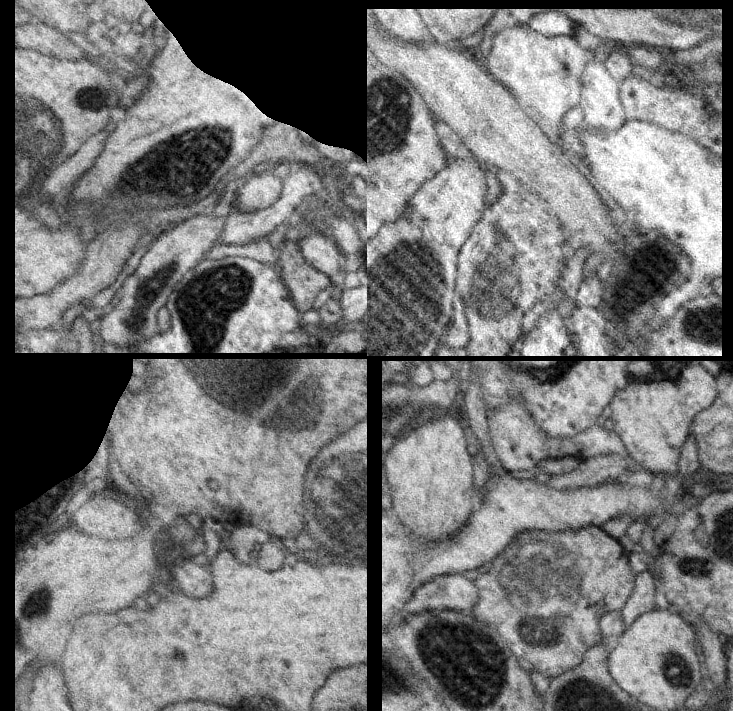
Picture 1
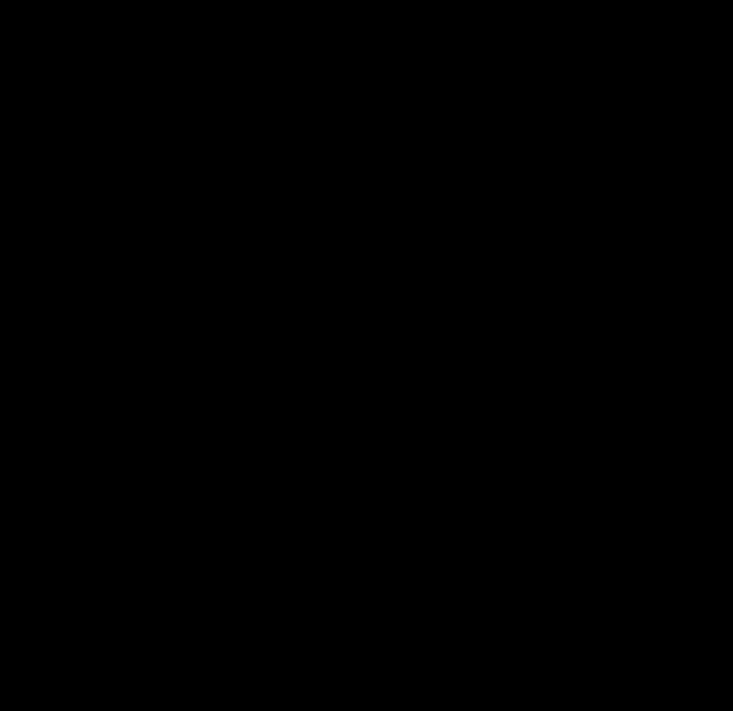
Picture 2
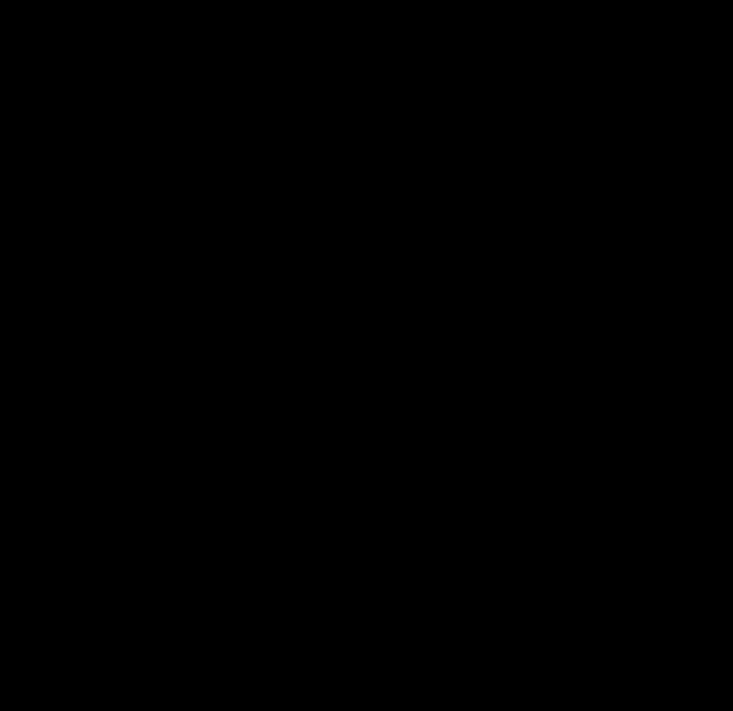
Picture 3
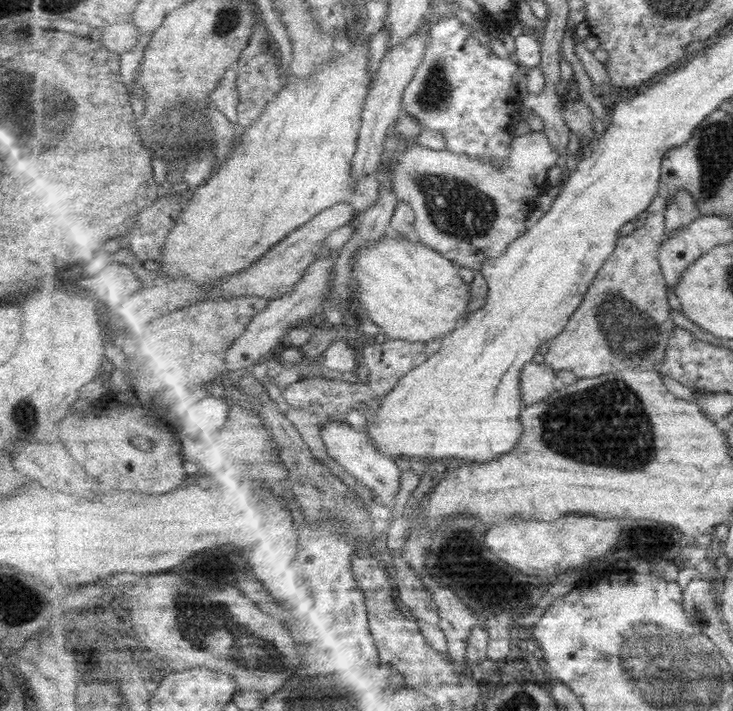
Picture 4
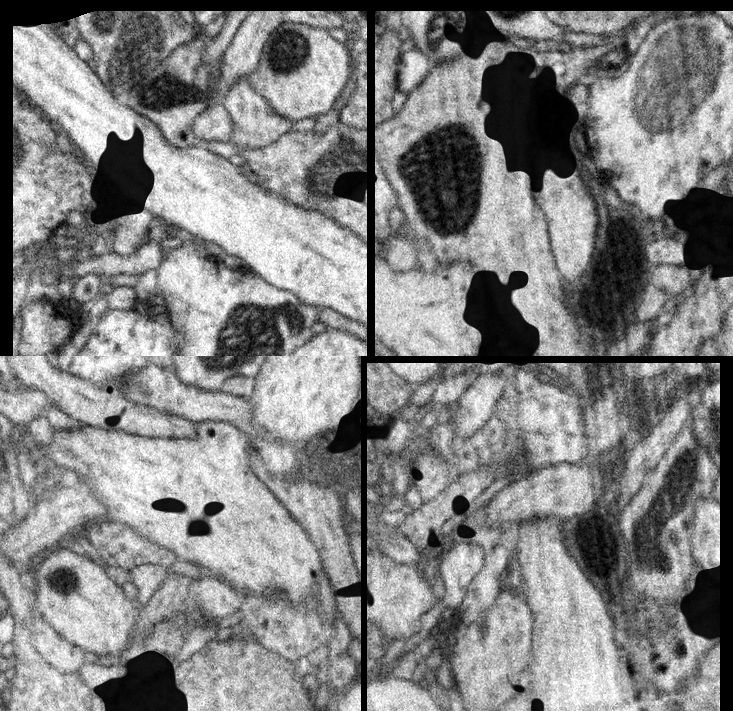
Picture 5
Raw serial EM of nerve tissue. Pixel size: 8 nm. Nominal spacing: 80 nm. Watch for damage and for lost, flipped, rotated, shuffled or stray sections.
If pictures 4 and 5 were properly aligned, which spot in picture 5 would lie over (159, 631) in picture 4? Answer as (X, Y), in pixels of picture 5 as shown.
(668, 595)

